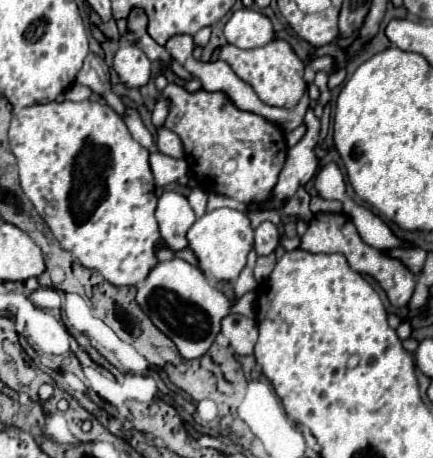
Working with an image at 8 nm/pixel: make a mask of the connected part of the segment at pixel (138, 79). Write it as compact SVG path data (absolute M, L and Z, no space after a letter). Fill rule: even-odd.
M123 44L117 50L113 58L113 70L127 88L141 88L151 78L151 62L135 44Z

